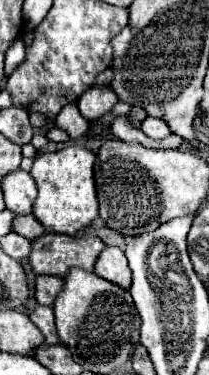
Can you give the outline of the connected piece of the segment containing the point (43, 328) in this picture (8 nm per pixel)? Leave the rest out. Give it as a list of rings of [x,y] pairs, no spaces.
[[[39,305],[29,317],[39,327],[39,331],[45,335],[45,343],[47,345],[59,345],[59,337],[57,337],[57,329],[55,329],[55,317],[53,317],[53,307]]]

